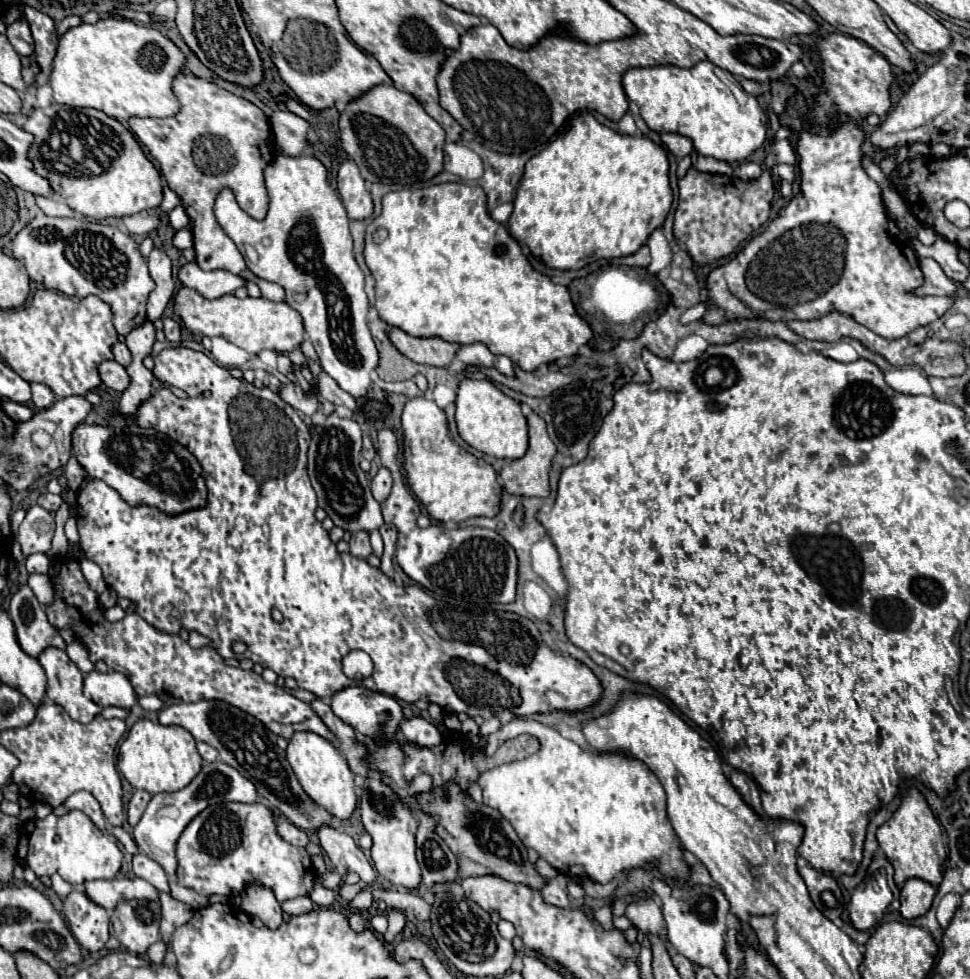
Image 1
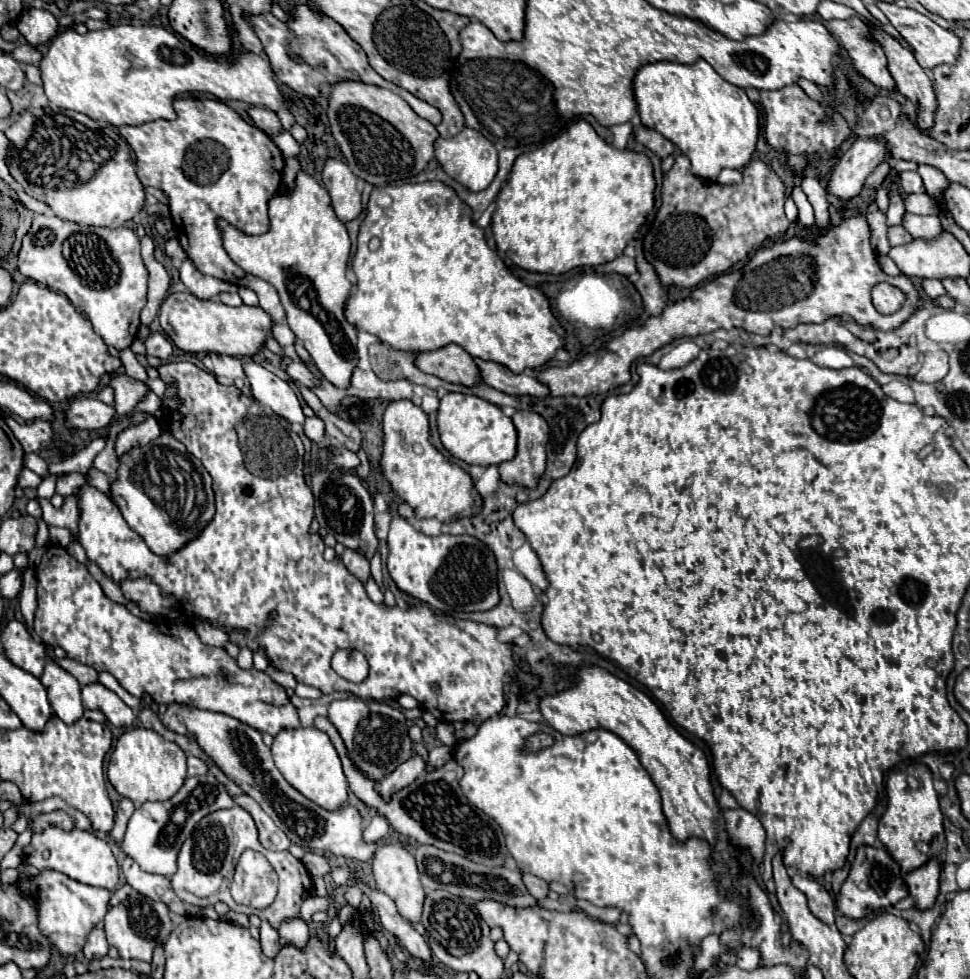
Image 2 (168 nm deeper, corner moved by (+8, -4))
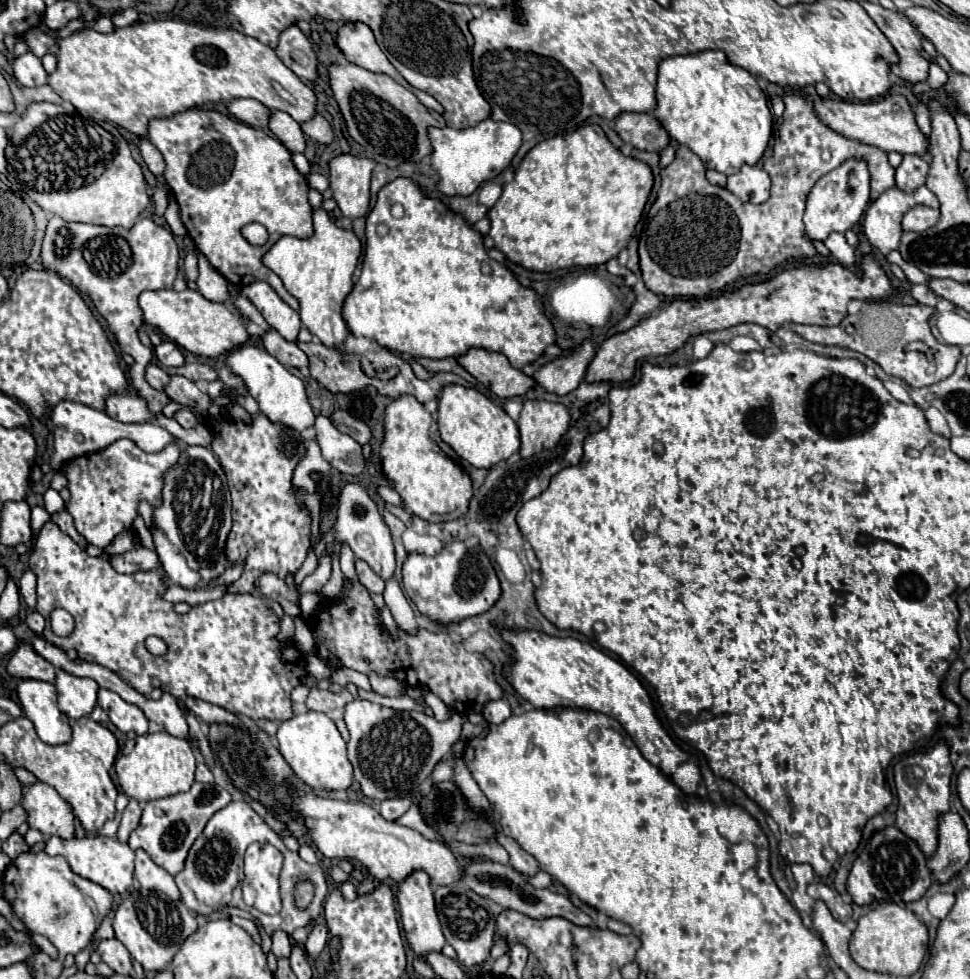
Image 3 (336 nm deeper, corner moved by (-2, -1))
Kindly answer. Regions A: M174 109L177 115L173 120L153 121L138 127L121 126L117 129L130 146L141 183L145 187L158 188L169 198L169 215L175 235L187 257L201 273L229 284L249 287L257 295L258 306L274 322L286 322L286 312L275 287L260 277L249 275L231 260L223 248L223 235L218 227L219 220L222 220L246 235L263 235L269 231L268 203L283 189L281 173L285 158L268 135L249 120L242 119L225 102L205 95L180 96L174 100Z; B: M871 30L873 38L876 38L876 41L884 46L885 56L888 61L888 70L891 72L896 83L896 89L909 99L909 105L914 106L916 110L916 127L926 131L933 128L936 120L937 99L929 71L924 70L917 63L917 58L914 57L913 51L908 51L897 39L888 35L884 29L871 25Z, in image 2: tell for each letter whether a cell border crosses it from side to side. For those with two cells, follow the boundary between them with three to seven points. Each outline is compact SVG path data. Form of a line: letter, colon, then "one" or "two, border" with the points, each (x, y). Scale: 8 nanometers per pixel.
A: one
B: one

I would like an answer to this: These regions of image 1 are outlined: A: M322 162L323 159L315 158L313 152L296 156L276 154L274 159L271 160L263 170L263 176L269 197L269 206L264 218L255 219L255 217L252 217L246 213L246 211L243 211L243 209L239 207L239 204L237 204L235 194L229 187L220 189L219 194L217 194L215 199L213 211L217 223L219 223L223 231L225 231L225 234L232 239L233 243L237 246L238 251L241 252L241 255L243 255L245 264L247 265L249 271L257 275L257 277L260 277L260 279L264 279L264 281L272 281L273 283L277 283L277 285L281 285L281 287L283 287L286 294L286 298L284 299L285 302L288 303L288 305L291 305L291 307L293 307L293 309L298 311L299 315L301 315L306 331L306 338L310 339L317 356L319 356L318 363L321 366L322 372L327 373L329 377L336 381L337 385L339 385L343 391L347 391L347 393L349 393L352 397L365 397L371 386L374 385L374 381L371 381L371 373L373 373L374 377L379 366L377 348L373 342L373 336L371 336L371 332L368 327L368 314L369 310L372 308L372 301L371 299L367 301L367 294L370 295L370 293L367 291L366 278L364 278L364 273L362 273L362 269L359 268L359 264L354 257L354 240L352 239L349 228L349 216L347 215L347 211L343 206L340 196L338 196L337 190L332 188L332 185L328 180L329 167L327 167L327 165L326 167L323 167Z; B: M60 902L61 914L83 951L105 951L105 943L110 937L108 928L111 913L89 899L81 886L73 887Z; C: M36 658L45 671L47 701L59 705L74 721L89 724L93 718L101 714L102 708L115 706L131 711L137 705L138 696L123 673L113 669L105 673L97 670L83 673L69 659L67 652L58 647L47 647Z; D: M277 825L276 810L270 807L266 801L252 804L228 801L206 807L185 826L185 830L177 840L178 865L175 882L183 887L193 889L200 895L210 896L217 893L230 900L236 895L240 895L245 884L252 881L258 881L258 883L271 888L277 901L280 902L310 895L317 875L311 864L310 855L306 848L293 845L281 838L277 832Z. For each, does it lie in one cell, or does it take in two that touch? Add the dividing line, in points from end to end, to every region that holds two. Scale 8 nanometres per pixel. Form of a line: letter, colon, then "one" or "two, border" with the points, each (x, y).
A: one
B: one
C: two, border (84, 673), (82, 692), (102, 707)
D: one

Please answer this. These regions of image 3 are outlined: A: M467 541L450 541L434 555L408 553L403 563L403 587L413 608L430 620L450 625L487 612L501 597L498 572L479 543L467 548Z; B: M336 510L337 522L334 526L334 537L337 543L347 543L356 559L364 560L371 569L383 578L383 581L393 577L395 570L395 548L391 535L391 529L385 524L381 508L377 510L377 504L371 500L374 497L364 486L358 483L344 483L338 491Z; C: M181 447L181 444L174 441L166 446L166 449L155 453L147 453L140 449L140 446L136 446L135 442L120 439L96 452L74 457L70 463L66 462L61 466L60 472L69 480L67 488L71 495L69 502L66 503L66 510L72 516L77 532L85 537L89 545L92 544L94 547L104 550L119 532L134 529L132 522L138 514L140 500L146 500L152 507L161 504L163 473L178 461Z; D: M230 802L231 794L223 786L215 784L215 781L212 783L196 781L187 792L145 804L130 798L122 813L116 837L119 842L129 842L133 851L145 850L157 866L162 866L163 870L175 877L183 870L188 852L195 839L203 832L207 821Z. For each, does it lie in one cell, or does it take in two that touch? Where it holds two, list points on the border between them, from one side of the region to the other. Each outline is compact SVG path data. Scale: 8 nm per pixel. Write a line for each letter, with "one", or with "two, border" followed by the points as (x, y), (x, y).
A: one
B: one
C: one
D: two, border (143, 804), (138, 824), (130, 833), (129, 841)

